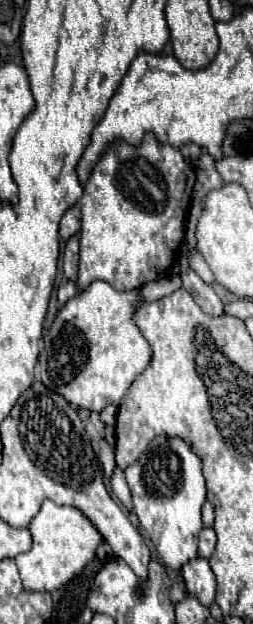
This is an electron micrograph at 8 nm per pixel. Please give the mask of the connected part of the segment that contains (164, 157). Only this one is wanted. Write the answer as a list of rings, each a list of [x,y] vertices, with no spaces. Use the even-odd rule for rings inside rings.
[[[145,133],[139,145],[129,145],[123,139],[115,139],[103,157],[91,169],[85,183],[81,205],[81,233],[79,233],[79,275],[77,285],[87,289],[89,283],[101,279],[113,285],[117,291],[133,291],[147,281],[161,279],[169,273],[169,267],[179,257],[179,245],[183,241],[185,213],[193,195],[195,171],[185,163],[179,149],[159,143],[153,133]]]

